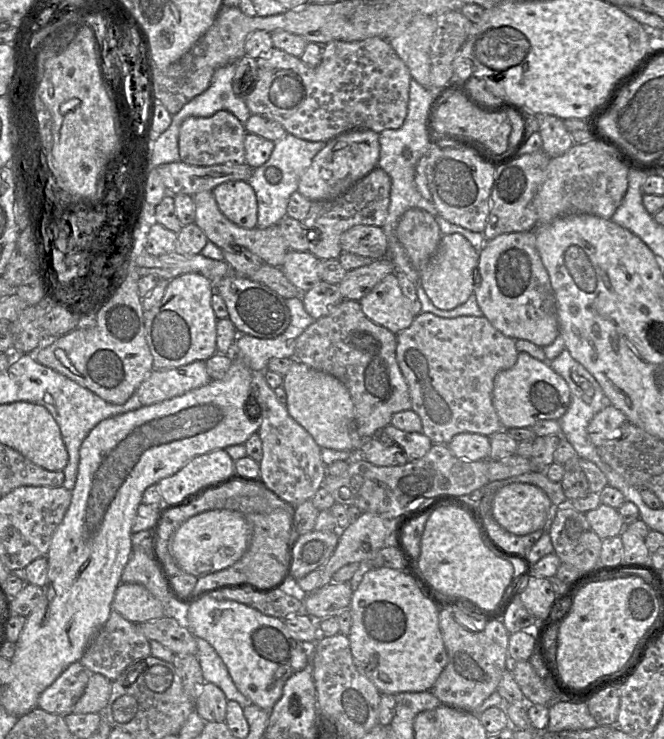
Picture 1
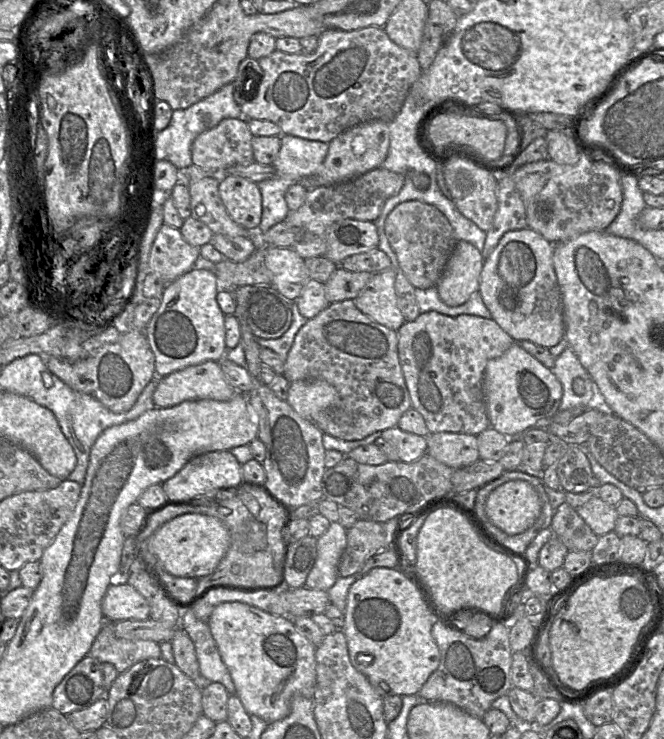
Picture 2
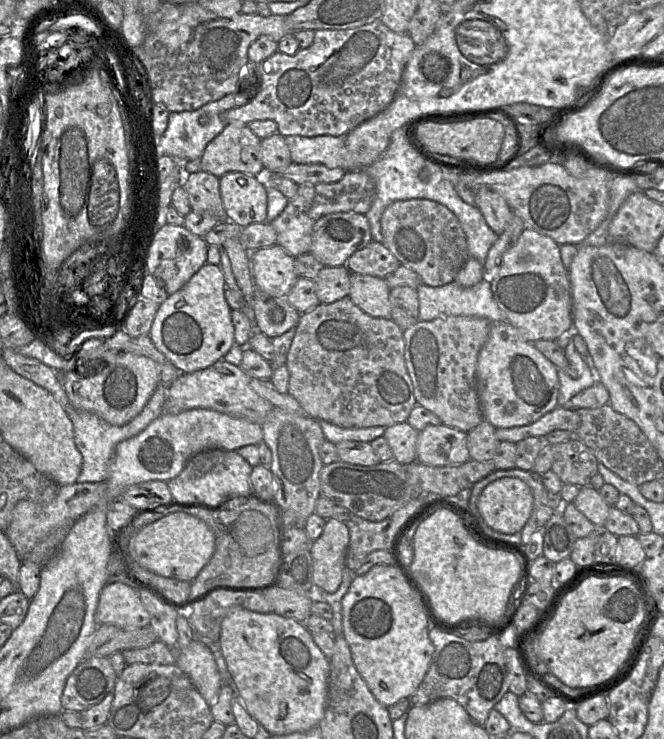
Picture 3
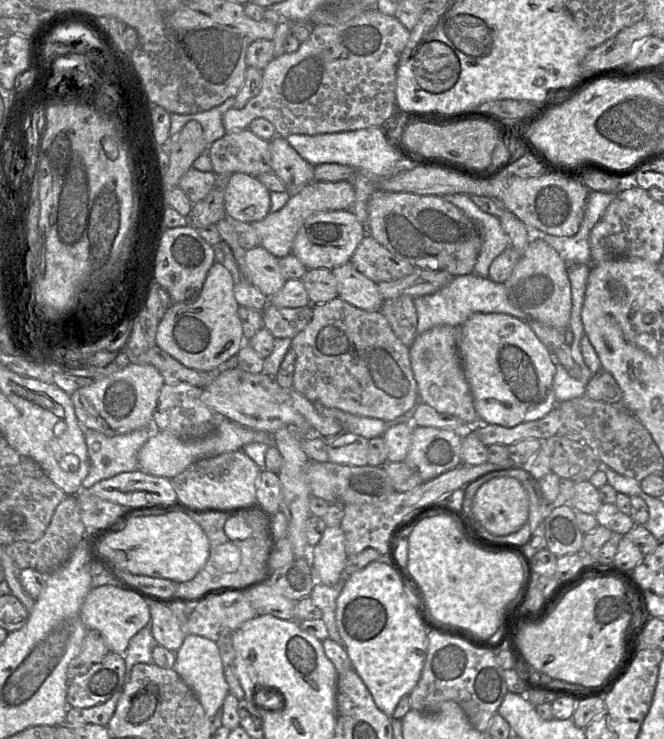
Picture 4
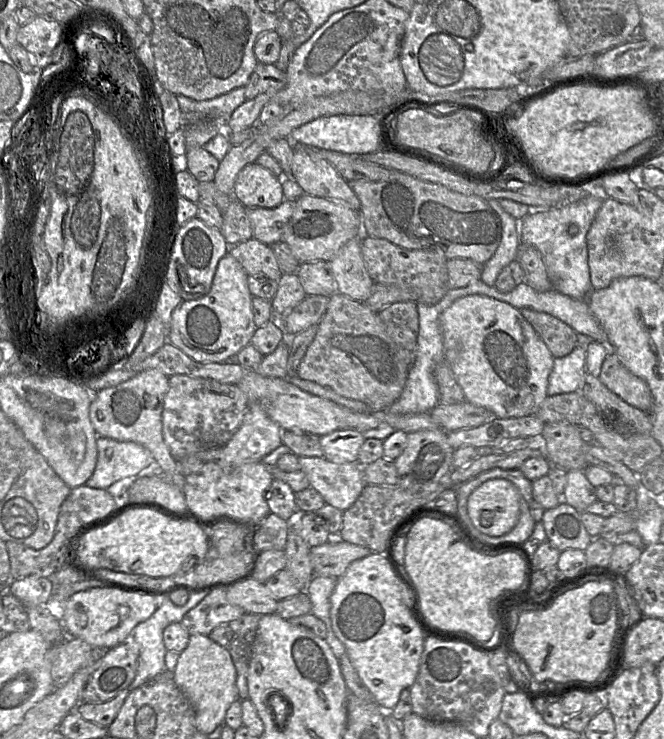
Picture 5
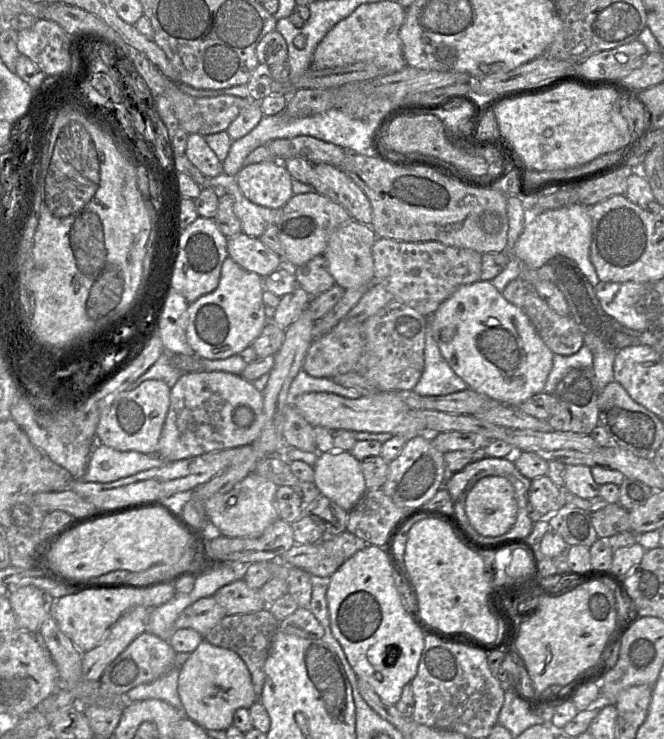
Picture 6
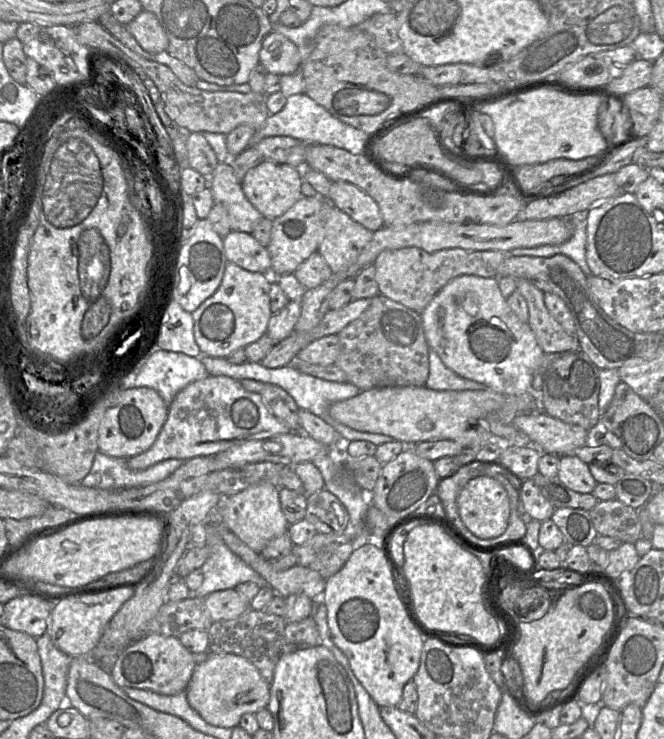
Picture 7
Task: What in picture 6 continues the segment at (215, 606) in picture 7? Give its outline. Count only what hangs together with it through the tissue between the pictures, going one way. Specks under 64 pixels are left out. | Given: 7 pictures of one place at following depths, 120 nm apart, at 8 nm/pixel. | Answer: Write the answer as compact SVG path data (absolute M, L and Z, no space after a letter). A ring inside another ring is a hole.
M244 579L223 586L213 597L227 615L253 613L267 608L259 590L250 588Z

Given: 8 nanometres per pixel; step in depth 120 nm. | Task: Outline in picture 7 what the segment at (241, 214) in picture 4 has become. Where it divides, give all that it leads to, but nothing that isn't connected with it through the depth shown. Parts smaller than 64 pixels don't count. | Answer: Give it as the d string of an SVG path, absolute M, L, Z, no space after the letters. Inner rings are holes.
M264 160L245 174L241 182L241 188L247 200L264 218L274 220L287 212L303 197L301 194L302 182L303 168Z

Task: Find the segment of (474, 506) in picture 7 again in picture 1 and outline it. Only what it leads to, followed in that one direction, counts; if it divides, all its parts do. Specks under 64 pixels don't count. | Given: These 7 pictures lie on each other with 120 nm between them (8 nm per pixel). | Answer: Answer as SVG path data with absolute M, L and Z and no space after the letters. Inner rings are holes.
M512 483L501 488L492 502L494 519L515 535L527 535L546 528L554 509L542 489L527 483Z

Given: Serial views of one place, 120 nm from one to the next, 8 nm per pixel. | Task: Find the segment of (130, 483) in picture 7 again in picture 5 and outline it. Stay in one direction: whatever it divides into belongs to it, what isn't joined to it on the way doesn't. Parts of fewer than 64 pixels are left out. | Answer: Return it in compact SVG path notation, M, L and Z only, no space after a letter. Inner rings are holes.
M98 436L96 446L96 468L84 484L87 487L107 490L122 479L152 472L155 467L150 451L138 443Z

